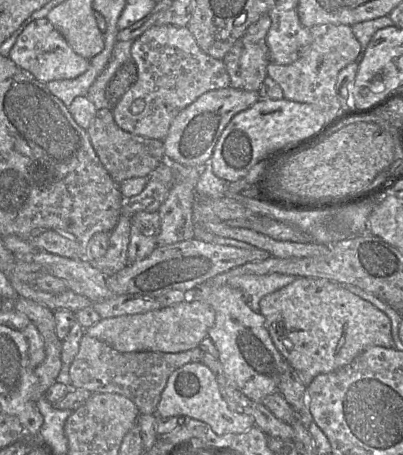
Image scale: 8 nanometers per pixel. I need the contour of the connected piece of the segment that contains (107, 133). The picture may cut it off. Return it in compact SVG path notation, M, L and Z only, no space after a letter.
M109 108L97 110L87 133L101 163L118 185L129 178L148 176L166 158L163 140L135 135L121 129Z

